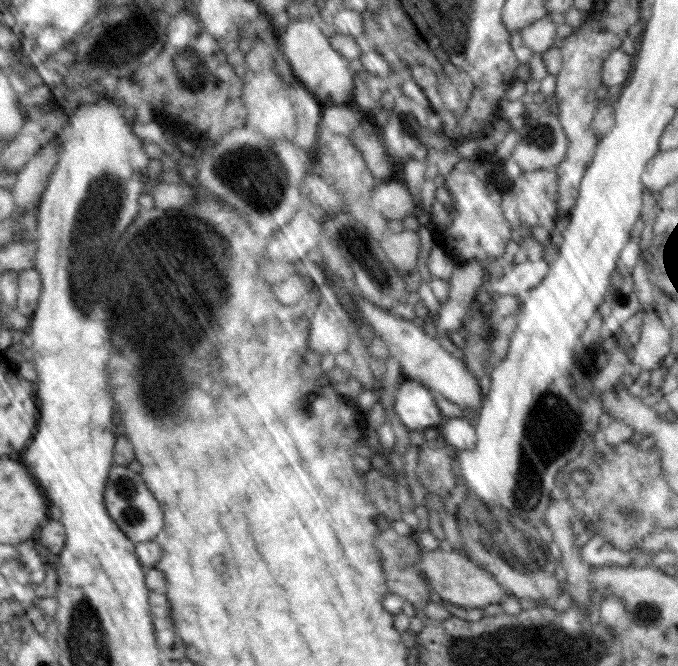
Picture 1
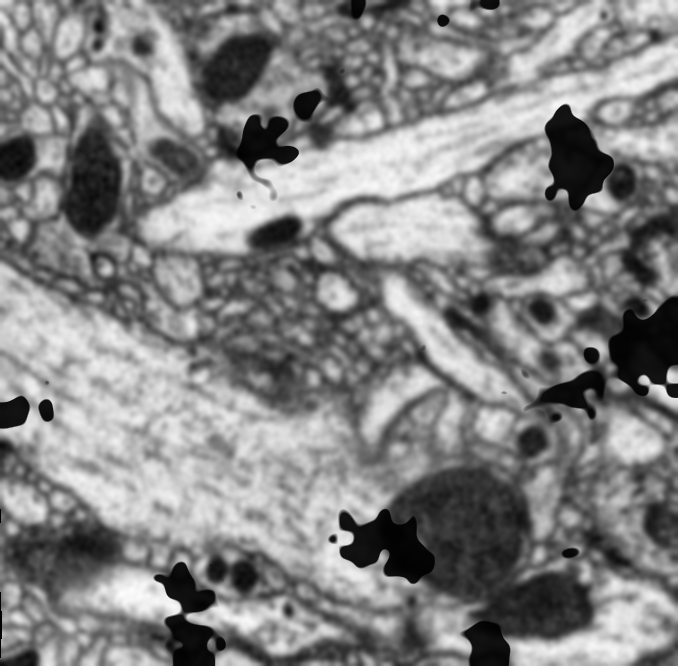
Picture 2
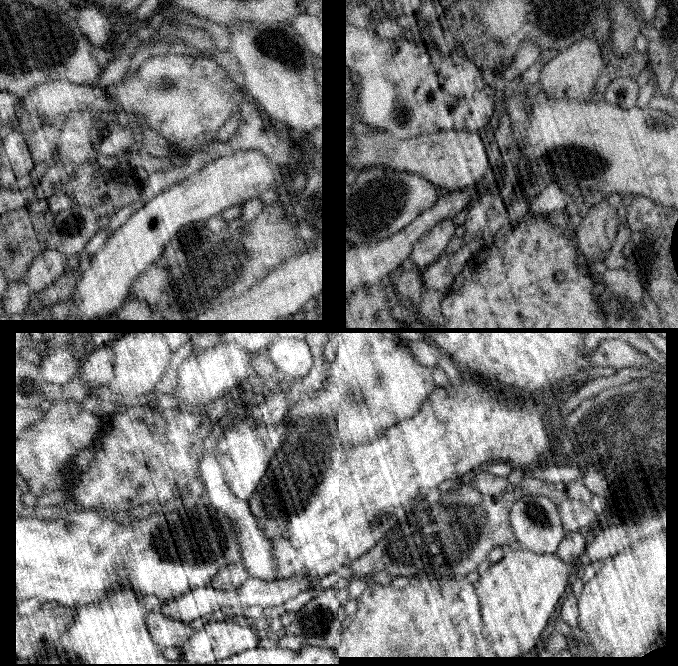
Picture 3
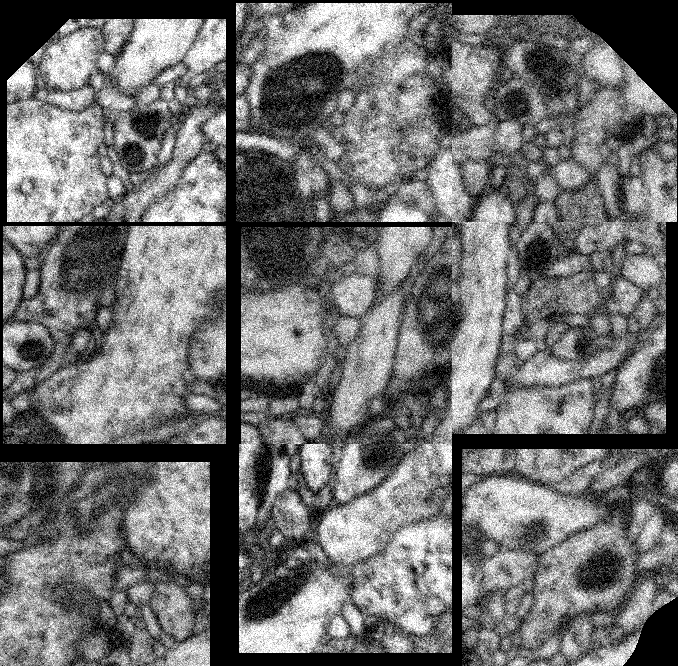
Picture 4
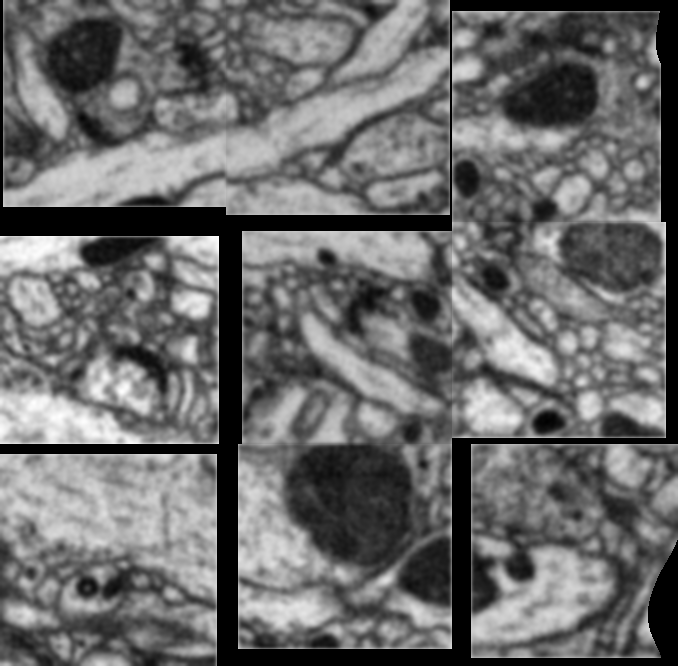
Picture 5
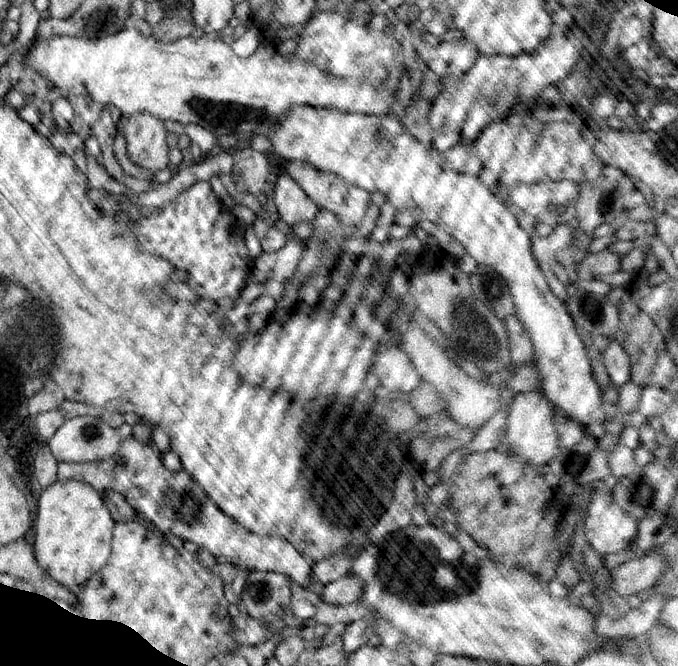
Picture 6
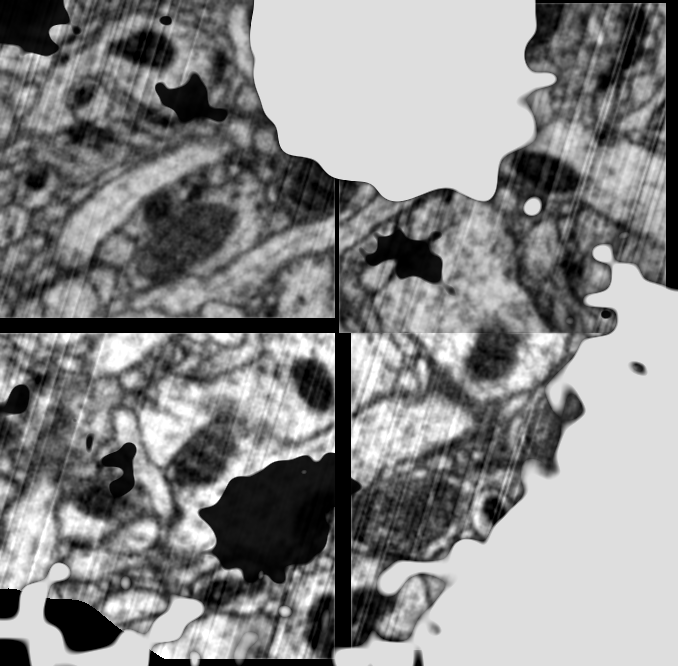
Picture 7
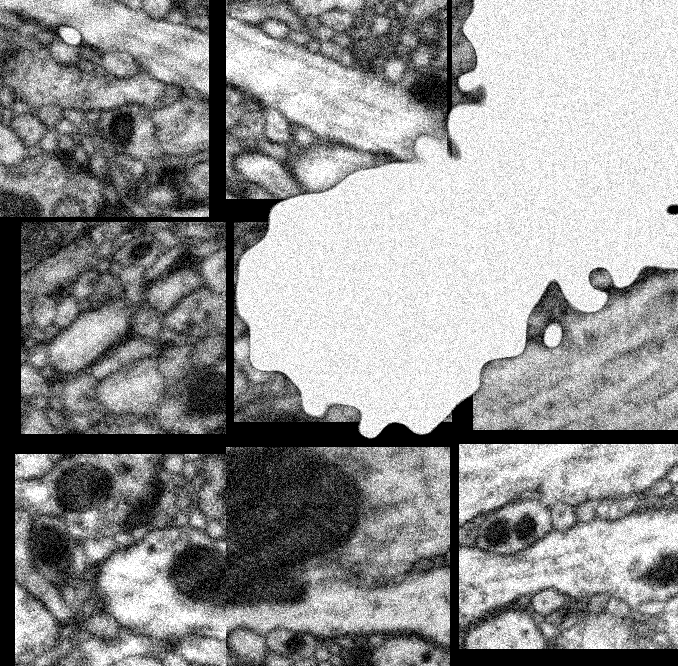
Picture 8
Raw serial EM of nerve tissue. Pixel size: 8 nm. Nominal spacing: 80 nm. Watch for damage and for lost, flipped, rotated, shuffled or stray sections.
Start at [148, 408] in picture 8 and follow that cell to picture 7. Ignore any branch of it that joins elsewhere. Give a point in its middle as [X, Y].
[71, 303]

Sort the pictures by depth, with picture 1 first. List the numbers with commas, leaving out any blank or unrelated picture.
1, 8, 2, 5, 6, 4, 3, 7

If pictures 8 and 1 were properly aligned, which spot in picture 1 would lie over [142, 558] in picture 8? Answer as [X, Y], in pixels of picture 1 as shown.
[121, 124]

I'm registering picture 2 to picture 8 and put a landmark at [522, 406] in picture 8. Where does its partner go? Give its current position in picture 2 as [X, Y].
[239, 443]

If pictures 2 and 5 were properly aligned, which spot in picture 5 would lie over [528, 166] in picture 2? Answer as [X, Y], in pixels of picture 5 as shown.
[381, 143]

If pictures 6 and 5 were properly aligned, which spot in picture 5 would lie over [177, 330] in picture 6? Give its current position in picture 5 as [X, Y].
[131, 465]

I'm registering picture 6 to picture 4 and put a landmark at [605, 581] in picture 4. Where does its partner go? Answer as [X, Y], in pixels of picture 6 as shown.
[523, 7]

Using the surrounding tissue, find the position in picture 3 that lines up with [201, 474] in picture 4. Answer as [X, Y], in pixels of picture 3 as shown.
[484, 305]

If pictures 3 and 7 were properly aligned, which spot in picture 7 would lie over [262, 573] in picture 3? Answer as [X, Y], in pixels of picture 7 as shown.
[176, 539]

